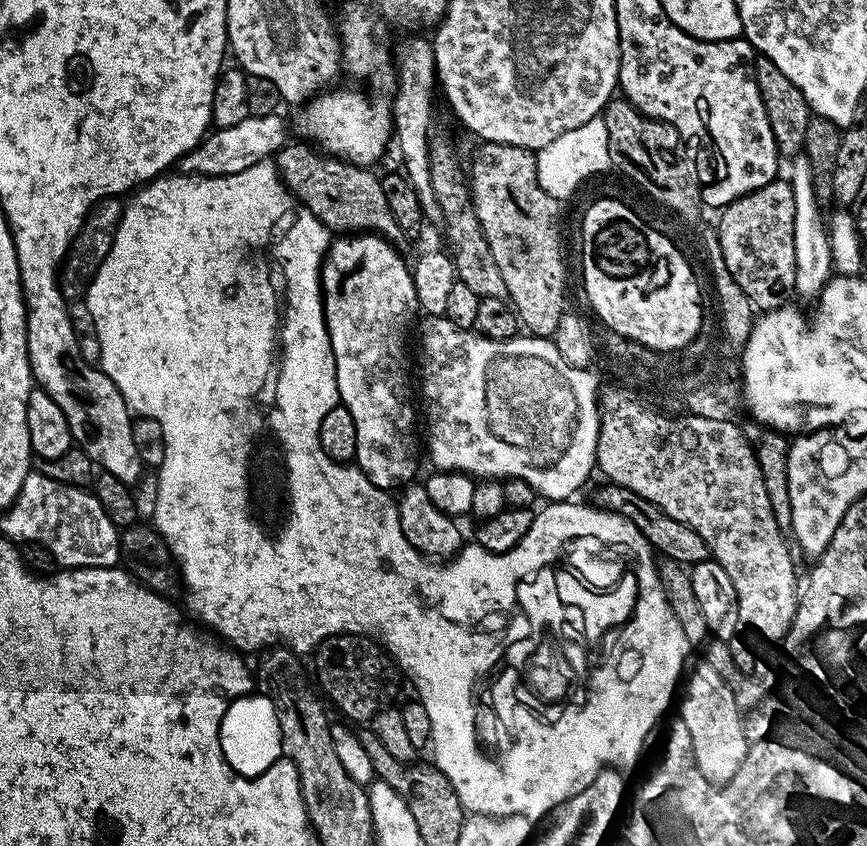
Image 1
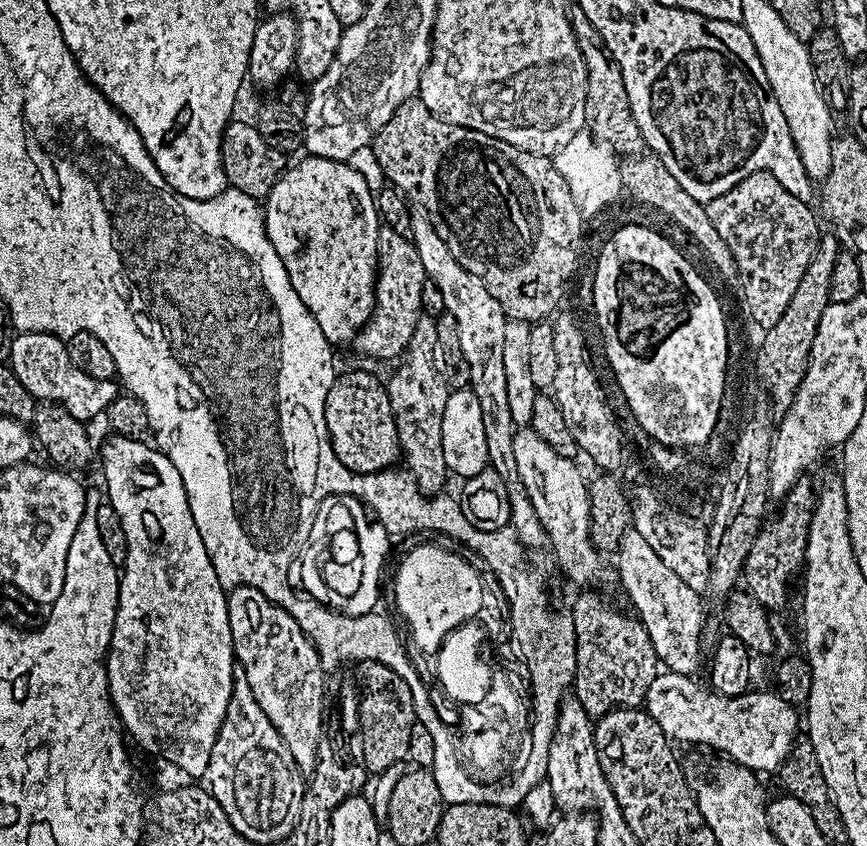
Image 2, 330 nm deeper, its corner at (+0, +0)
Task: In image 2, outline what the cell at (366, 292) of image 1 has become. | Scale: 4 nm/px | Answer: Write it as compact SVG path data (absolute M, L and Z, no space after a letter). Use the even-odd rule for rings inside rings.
M305 155L304 160L300 160L296 165L289 167L278 179L276 184L267 194L262 204L264 213L264 229L270 238L270 242L274 246L274 250L278 250L278 258L282 258L282 262L286 266L286 274L290 274L290 286L294 286L294 290L298 294L298 298L302 298L302 302L306 306L306 310L316 319L318 326L322 330L322 334L333 346L339 344L348 344L360 332L360 327L364 323L371 321L374 316L376 307L376 277L378 275L378 238L382 221L380 213L376 210L376 196L374 192L368 189L368 180L356 168L351 168L351 163L342 160L327 160L321 156Z

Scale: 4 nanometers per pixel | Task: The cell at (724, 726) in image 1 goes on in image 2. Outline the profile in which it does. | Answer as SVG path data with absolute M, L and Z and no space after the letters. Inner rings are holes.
M633 530L625 532L620 540L620 582L628 600L633 604L635 615L648 632L656 651L657 661L667 671L695 677L700 668L702 630L706 613L700 605L702 596L686 586L681 578L650 550L641 534Z

